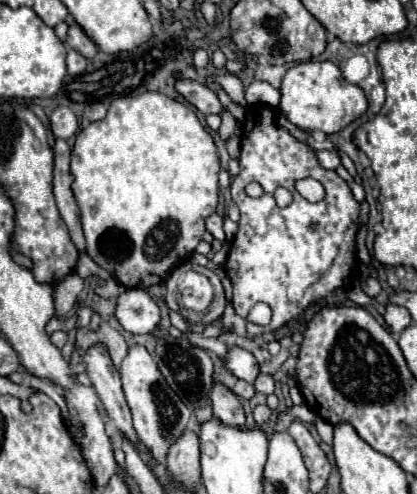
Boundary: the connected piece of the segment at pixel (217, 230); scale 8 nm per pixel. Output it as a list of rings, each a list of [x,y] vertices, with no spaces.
[[[217,213],[209,215],[205,219],[205,225],[207,225],[207,231],[211,231],[215,239],[223,239],[225,237],[225,233],[223,233],[223,217],[221,215],[217,215]]]

